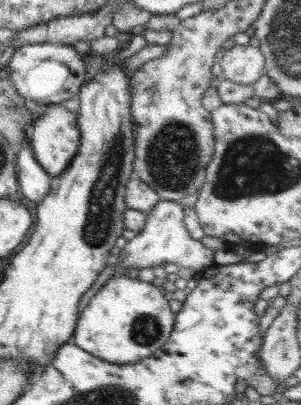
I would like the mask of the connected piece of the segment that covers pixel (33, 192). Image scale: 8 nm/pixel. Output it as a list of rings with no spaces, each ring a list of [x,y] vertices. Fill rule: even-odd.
[[[27,134],[26,139],[18,146],[17,152],[19,153],[16,172],[24,202],[33,201],[38,204],[49,193],[52,176],[37,163]]]

